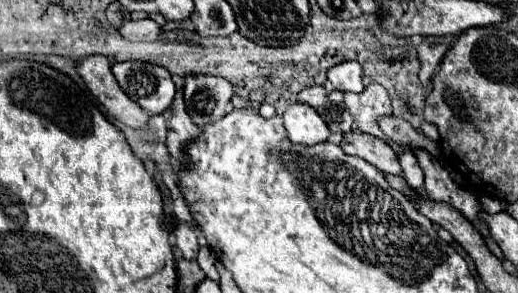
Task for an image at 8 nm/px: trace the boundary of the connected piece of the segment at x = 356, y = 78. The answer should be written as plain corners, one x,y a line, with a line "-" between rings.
341,62
327,72
329,82
339,92
363,92
363,70
357,62

